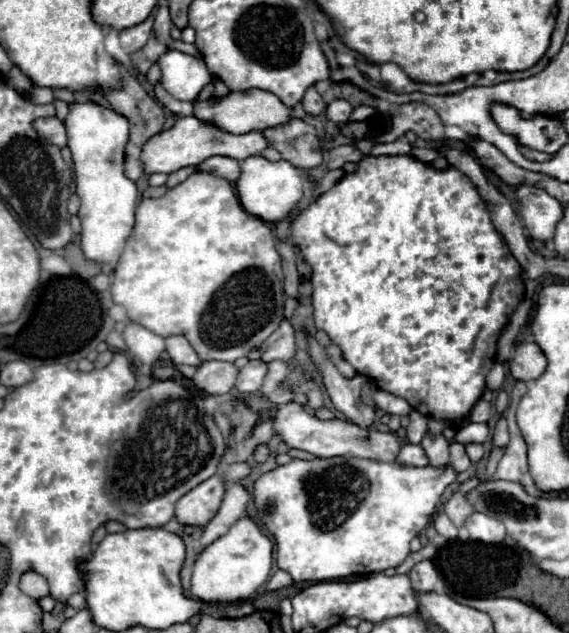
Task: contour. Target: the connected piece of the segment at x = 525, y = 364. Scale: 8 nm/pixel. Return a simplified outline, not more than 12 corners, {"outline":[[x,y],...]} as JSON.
{"outline":[[537,343],[515,347],[511,375],[531,381],[547,359]]}

